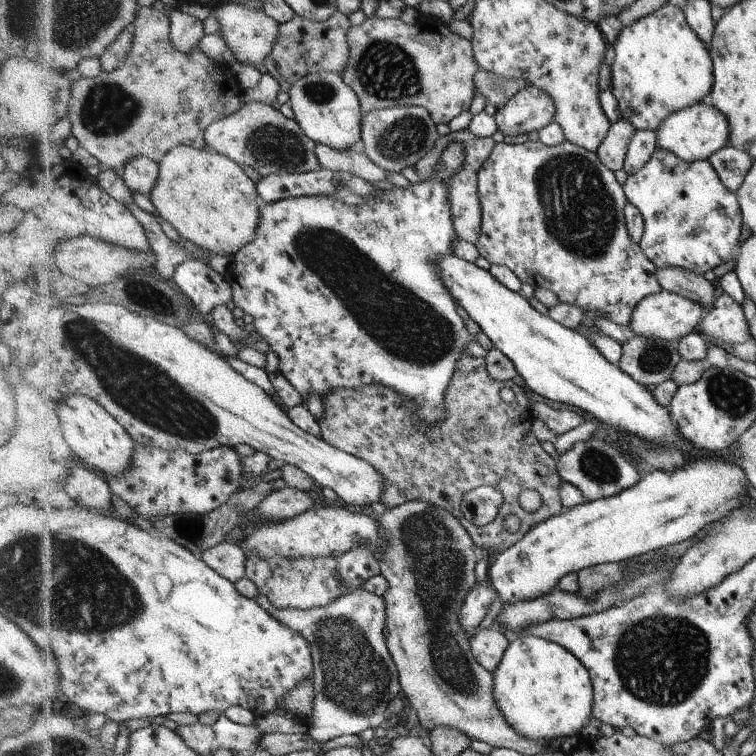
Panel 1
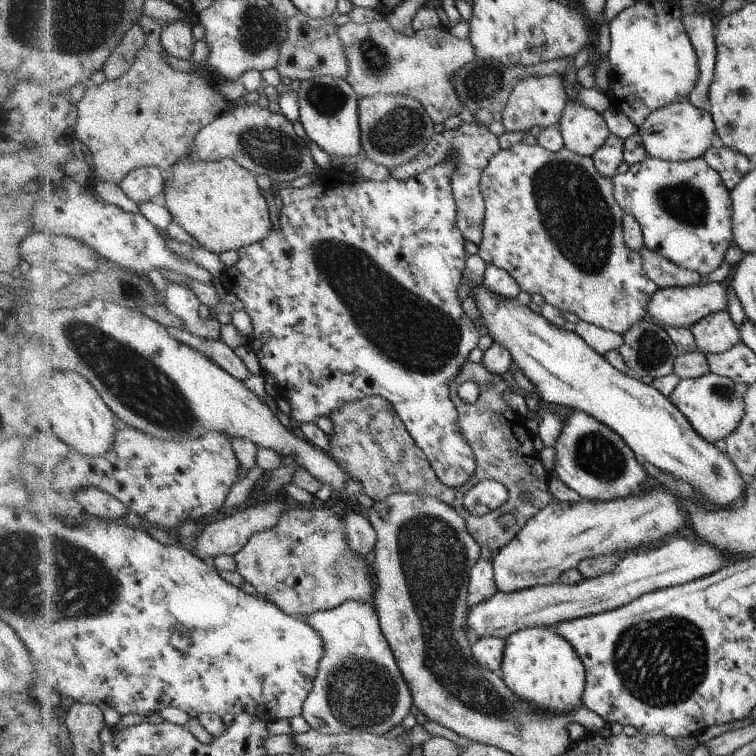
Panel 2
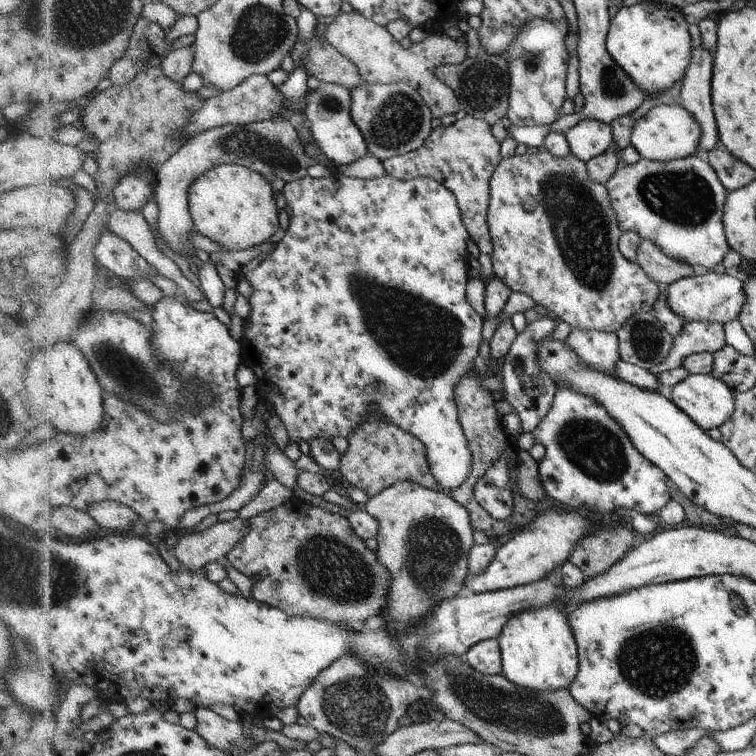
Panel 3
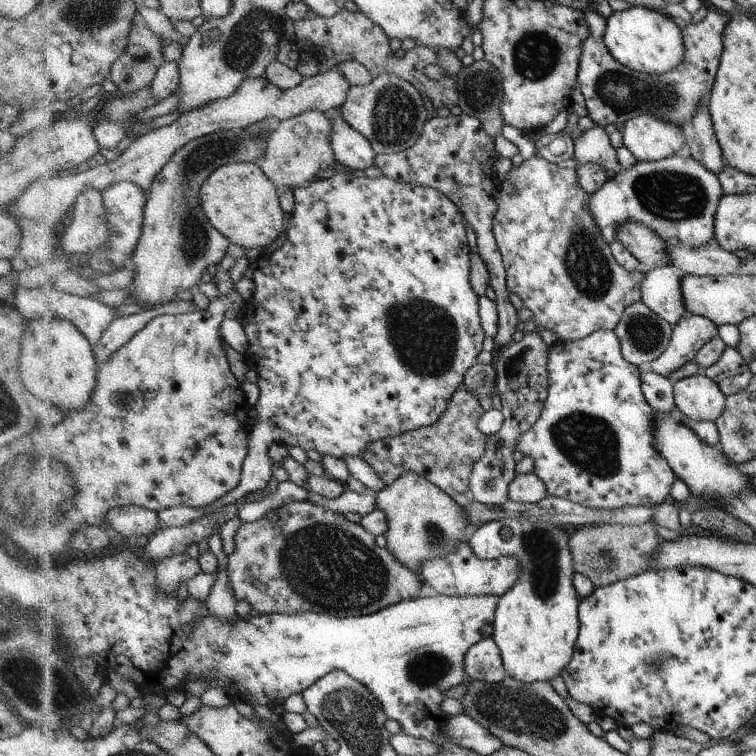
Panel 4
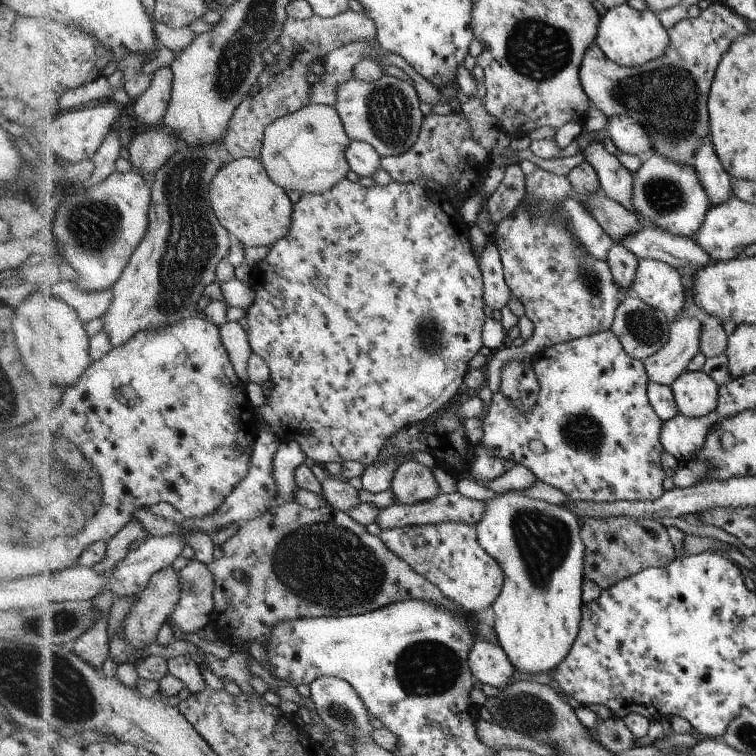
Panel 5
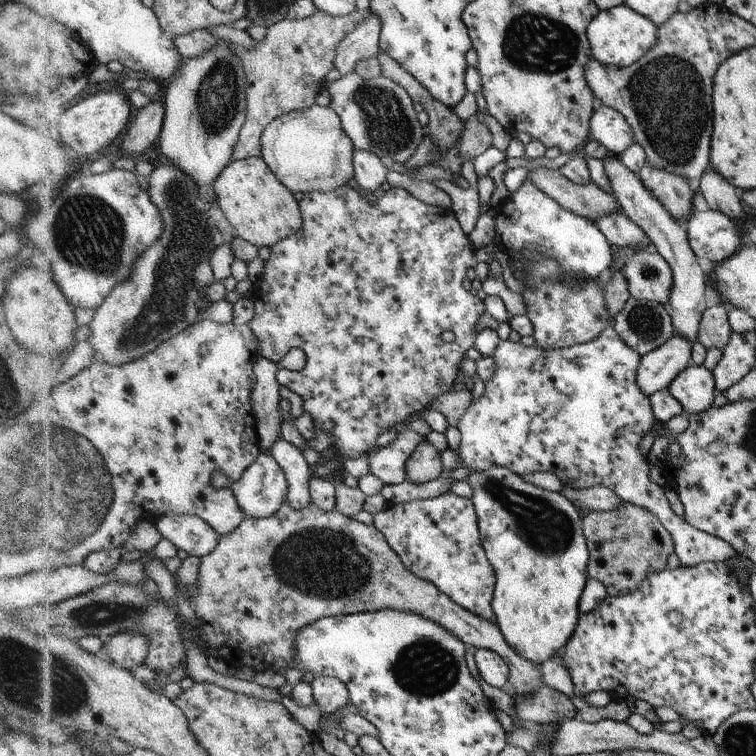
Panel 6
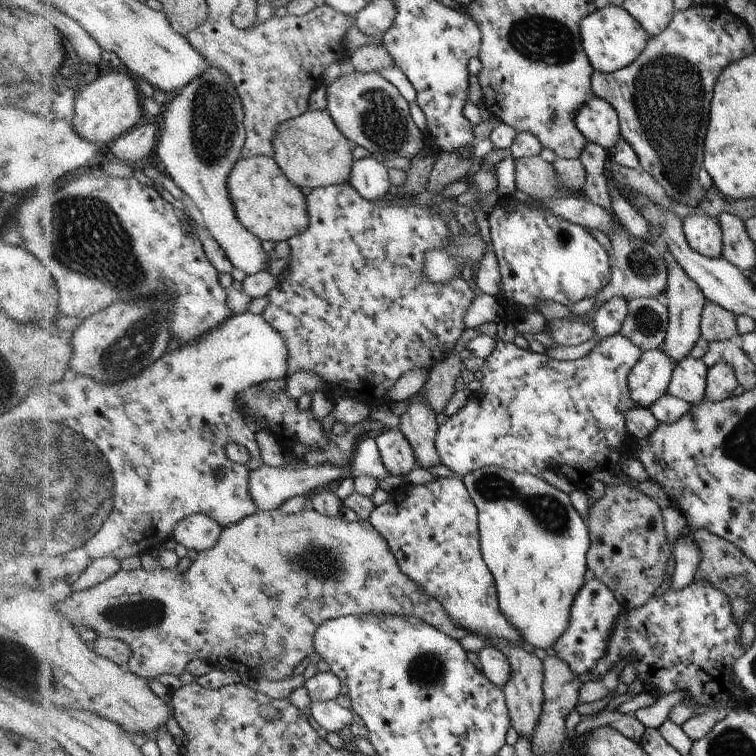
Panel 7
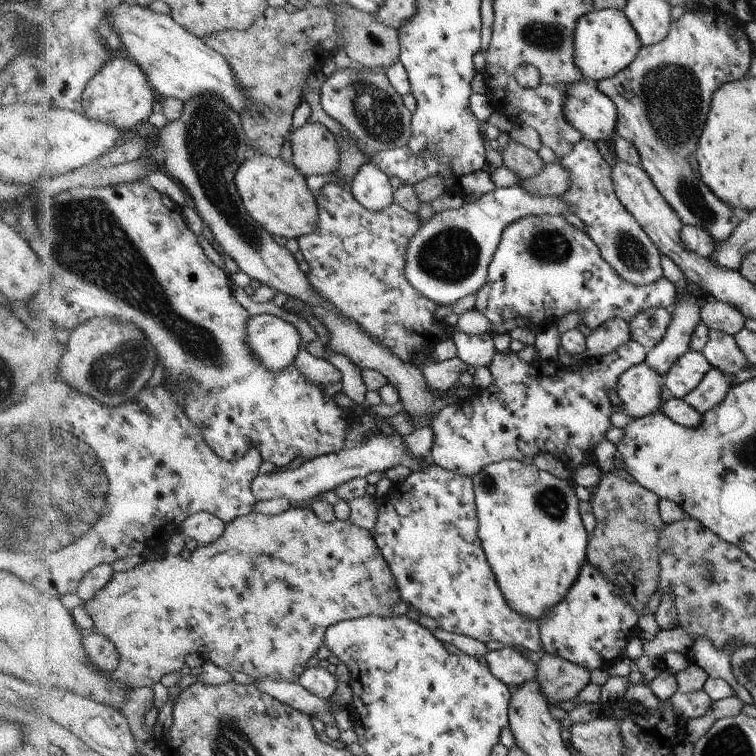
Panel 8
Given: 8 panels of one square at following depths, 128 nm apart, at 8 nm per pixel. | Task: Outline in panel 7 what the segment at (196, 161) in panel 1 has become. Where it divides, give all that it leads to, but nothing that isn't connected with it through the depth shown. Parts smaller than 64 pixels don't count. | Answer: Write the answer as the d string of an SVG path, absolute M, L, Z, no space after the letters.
M274 157L242 158L229 178L229 189L241 221L264 242L289 241L309 228L306 201Z

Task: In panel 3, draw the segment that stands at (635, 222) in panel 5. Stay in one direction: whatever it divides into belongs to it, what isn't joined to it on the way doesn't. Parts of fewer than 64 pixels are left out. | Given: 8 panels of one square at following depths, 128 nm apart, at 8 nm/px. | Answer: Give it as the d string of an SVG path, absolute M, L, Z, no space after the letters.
M642 238L637 250L636 263L662 289L680 281L681 278L694 276L698 271L688 263L670 258L656 243Z

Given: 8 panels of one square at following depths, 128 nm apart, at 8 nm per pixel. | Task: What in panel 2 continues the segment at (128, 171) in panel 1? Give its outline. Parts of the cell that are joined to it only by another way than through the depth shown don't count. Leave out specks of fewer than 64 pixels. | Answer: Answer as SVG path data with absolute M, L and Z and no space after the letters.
M158 166L142 167L130 172L121 185L132 201L142 204L165 192L167 176Z

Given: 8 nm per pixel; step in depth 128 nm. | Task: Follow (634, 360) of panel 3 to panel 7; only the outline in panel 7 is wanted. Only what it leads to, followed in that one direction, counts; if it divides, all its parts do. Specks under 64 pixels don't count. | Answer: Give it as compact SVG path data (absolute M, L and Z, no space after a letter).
M654 297L627 301L627 315L619 333L629 338L642 352L660 349L668 328L667 306Z

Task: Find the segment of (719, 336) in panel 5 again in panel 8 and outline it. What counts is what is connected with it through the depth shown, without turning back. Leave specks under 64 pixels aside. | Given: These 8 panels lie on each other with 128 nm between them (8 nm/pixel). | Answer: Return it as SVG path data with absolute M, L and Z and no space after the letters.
M708 298L708 302L701 307L701 322L709 330L717 331L734 336L745 328L745 316L730 303L723 303L714 298Z

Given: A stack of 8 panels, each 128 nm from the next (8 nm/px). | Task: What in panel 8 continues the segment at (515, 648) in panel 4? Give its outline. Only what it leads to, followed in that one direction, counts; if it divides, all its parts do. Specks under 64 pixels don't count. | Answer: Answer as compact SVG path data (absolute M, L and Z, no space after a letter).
M506 459L497 463L490 463L488 466L485 466L484 469L471 476L476 498L475 502L477 505L477 521L480 523L477 535L479 536L481 545L485 551L485 557L488 559L489 565L493 569L495 578L497 579L498 584L500 584L501 590L505 595L506 602L509 606L518 614L538 622L539 626L541 626L541 620L550 612L550 609L553 609L569 593L569 590L573 588L573 584L577 581L577 578L580 577L581 570L584 568L588 534L586 534L586 530L584 530L585 524L582 524L582 520L580 520L581 514L578 514L576 488L585 487L589 490L595 489L600 482L601 475L600 469L596 465L590 464L578 467L576 471L572 472L570 478L561 480L549 472L538 469L534 464Z

